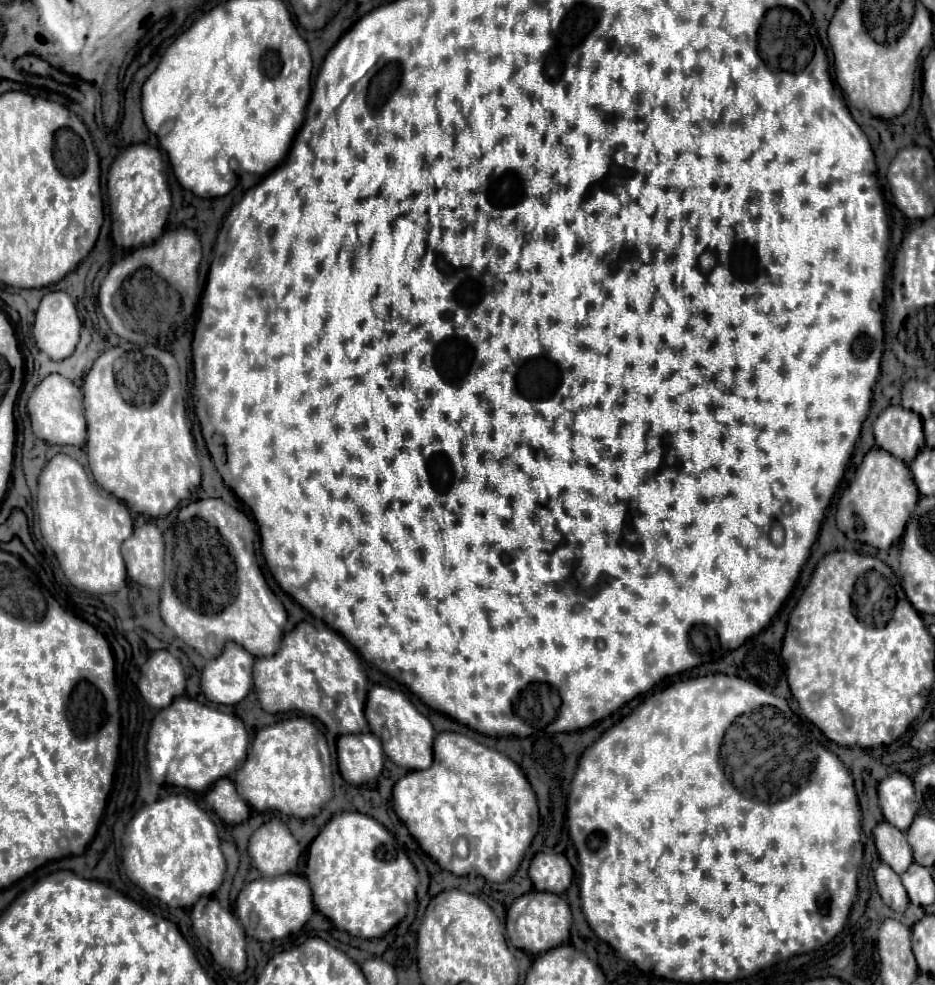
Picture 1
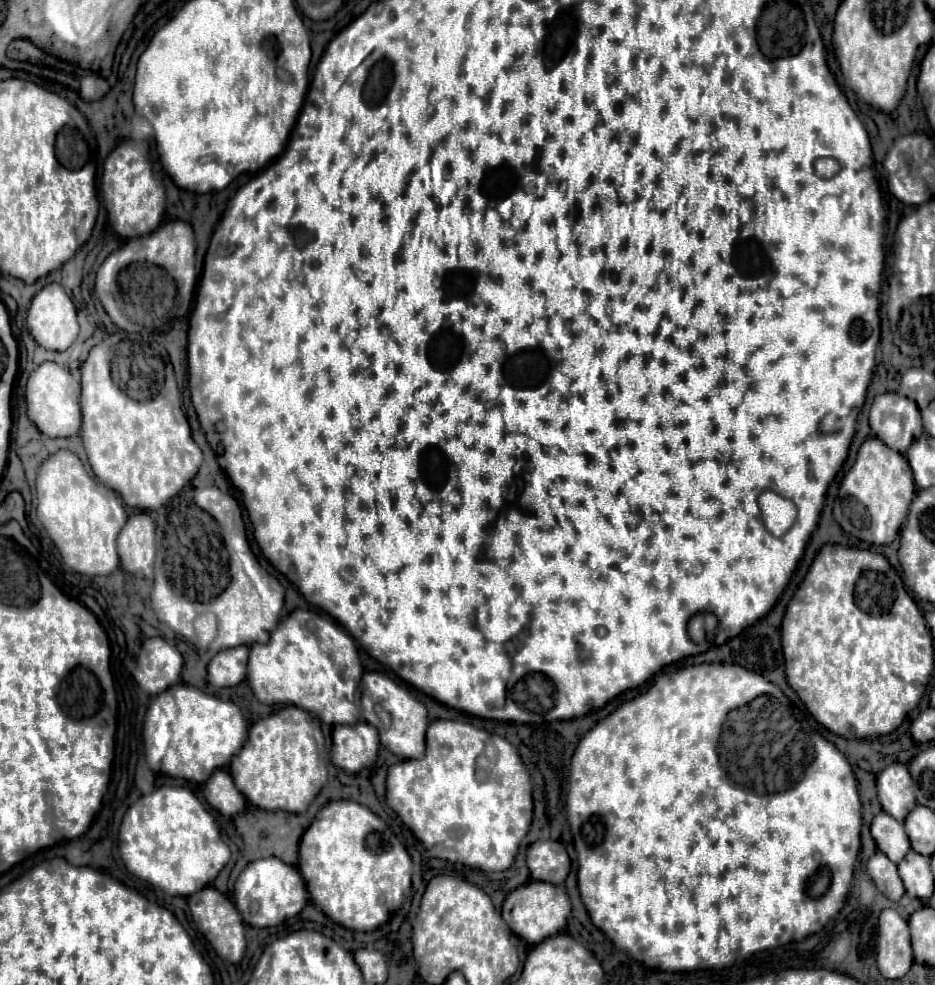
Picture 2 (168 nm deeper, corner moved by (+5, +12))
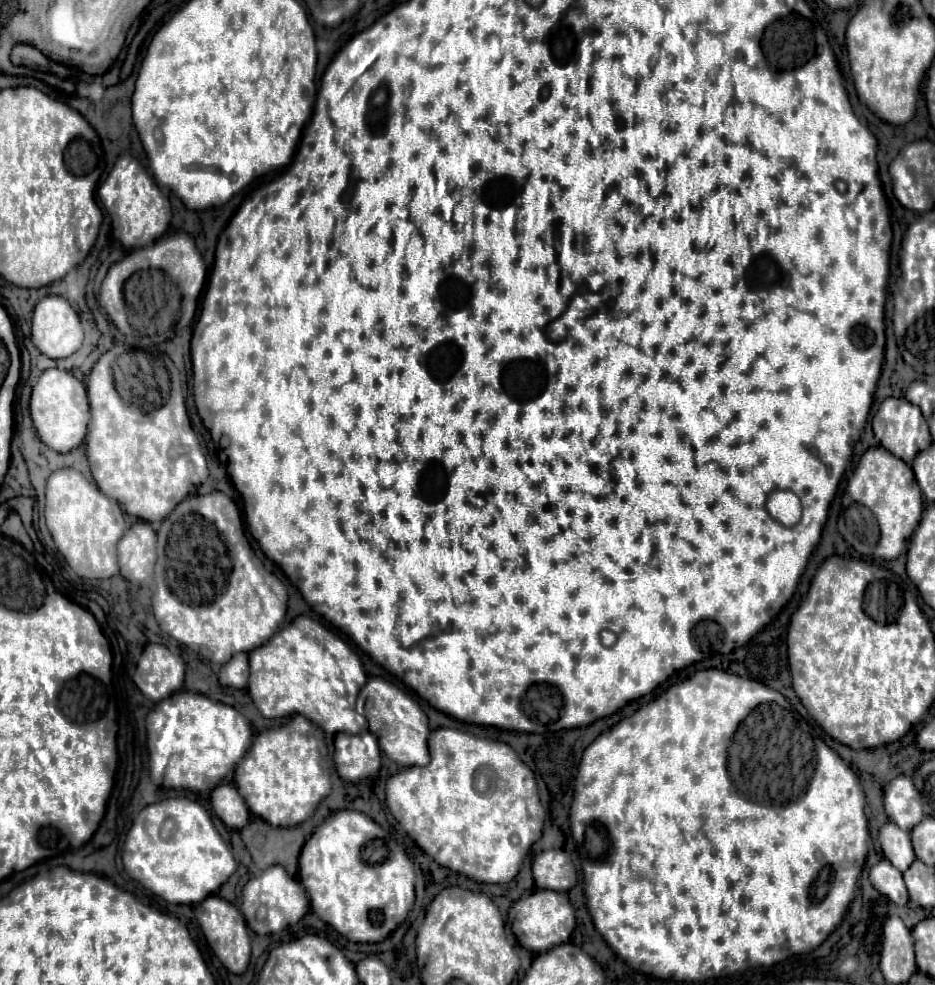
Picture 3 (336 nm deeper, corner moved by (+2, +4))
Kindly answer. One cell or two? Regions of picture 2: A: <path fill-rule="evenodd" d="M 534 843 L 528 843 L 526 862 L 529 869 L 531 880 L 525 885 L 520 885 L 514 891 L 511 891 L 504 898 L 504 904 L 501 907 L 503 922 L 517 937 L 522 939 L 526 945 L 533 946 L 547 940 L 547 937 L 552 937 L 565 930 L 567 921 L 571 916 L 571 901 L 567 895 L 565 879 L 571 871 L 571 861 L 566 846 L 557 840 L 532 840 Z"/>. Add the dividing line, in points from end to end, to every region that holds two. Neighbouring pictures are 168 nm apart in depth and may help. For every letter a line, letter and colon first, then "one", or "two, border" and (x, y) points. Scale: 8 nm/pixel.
A: two, border (531, 880), (544, 880), (553, 884), (564, 884)

